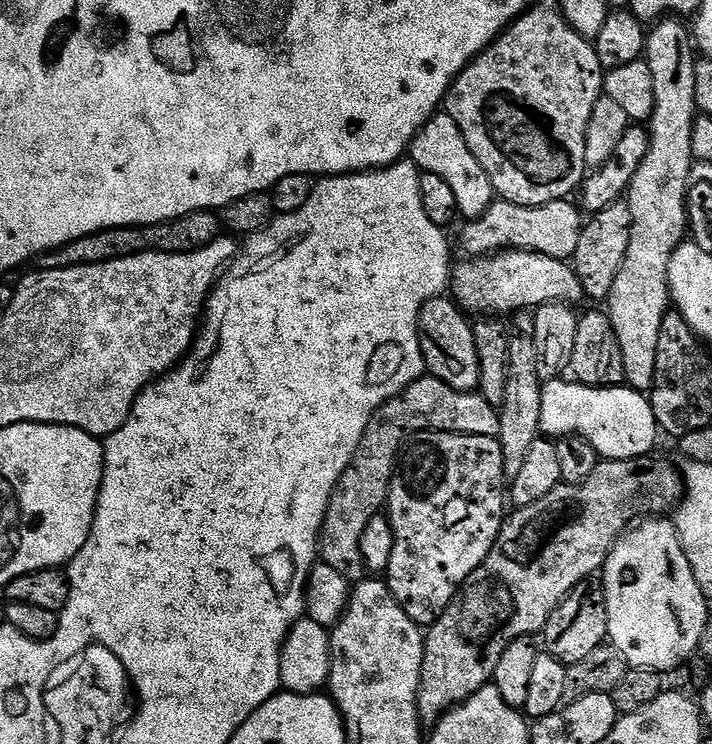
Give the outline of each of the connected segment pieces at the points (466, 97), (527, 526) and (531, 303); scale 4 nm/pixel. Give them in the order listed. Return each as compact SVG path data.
M536 2L517 20L512 21L496 37L494 44L484 49L458 74L458 78L453 82L446 97L446 115L454 118L454 122L458 122L462 134L466 138L466 146L470 146L470 150L474 150L474 158L478 158L478 162L482 162L482 170L486 170L486 178L490 178L492 191L499 199L518 206L542 206L555 200L566 200L583 185L586 173L589 171L586 162L586 132L590 126L590 116L594 114L594 106L604 95L605 75L606 69L598 58L595 43L589 37L573 30L570 22L566 22L566 18L561 14L559 3L540 4L540 2Z
M649 454L624 461L601 459L594 470L594 474L590 474L590 478L586 478L580 484L565 484L561 482L554 490L550 490L550 494L546 494L546 498L541 498L539 502L534 502L534 506L515 509L505 519L504 524L500 527L496 544L490 550L486 562L482 562L482 566L478 566L478 570L474 570L474 574L470 574L470 578L460 587L460 591L456 593L456 597L452 599L450 606L446 606L442 618L435 620L427 629L424 637L422 678L420 679L418 702L416 703L416 708L420 711L421 725L435 726L439 722L440 717L449 708L455 708L458 704L465 704L471 696L478 694L478 690L482 690L487 684L492 683L494 670L498 670L498 662L501 660L502 654L506 654L506 646L510 646L510 642L514 642L515 640L532 638L537 634L543 633L544 627L548 625L550 618L554 614L554 610L558 610L561 602L579 584L584 580L593 579L603 569L609 554L612 552L612 548L619 542L621 536L633 527L634 522L643 522L649 518L664 518L673 510L680 507L680 502L684 499L684 493L686 491L681 469L679 467L675 468L668 460L655 460L654 457L655 455Z
M505 250L493 252L491 256L473 256L464 258L453 267L450 277L450 292L457 304L465 313L476 318L504 318L509 314L535 310L543 304L565 303L569 306L579 305L579 300L585 299L582 282L578 282L578 274L571 263L558 258L550 258L546 254L537 252L521 252L519 250Z

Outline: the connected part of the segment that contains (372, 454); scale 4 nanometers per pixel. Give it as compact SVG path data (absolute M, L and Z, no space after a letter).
M425 374L406 386L406 390L386 401L373 414L350 466L342 474L330 498L330 506L326 510L326 518L320 531L319 559L334 566L334 570L338 570L342 578L350 582L365 579L362 534L370 523L370 518L385 511L392 475L396 473L398 457L406 441L422 432L456 432L459 436L499 437L500 413L497 405L486 402L479 391L459 392L446 386L446 382Z

